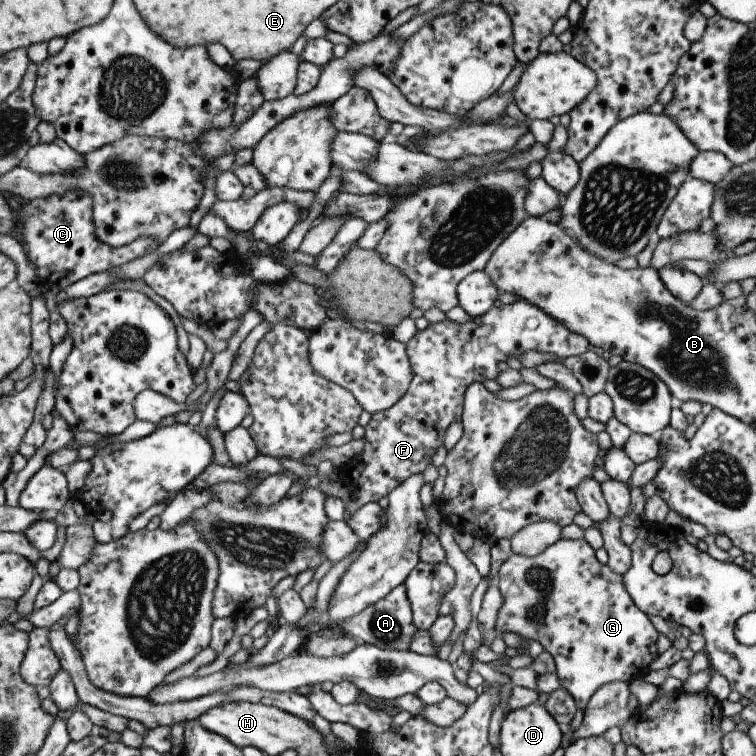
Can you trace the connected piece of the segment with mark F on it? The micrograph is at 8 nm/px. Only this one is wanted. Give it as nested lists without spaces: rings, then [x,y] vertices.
[[[523,299],[515,300],[511,304],[491,307],[485,314],[471,317],[465,323],[459,324],[443,319],[436,323],[429,323],[423,330],[415,331],[415,334],[404,344],[412,370],[411,382],[407,390],[388,409],[371,415],[361,438],[363,440],[361,452],[337,468],[336,480],[349,492],[348,500],[343,502],[346,516],[352,515],[368,502],[377,502],[379,498],[387,496],[409,476],[423,472],[425,466],[430,463],[433,452],[443,444],[443,435],[447,426],[455,420],[460,420],[466,388],[474,382],[496,380],[498,377],[495,370],[496,363],[507,360],[509,356],[520,360],[519,356],[531,349],[566,359],[583,354],[587,351],[587,345],[586,338],[572,333],[554,318]]]

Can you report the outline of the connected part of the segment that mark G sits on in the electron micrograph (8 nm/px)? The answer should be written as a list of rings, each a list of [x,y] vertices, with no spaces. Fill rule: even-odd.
[[[583,538],[557,539],[532,557],[510,555],[497,572],[495,584],[503,599],[495,623],[497,634],[514,632],[521,638],[539,642],[543,651],[552,656],[560,687],[573,697],[577,709],[583,711],[591,695],[602,684],[615,681],[629,684],[635,678],[641,679],[659,655],[654,643],[658,632],[647,615],[633,604],[622,578],[595,559],[594,550]]]

